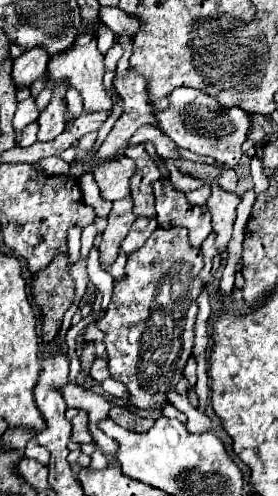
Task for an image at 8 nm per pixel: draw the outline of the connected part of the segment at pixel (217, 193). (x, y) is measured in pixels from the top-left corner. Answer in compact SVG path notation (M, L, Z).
M207 178L207 182L213 188L211 202L207 202L207 208L211 212L215 246L217 246L217 252L223 254L227 250L231 236L233 236L233 222L235 222L235 210L237 210L239 198L237 198L237 194L223 192L223 188L219 188L219 184L215 180Z

